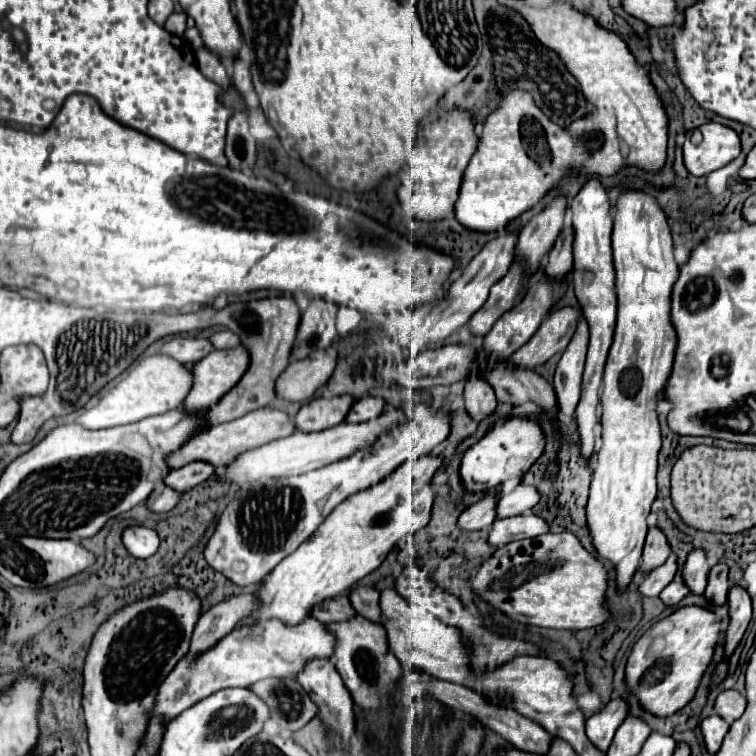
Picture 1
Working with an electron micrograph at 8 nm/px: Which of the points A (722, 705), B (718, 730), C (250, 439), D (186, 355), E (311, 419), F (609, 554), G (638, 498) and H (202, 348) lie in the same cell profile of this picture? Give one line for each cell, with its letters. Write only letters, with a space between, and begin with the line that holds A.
A
B
C
D H
E
F G

